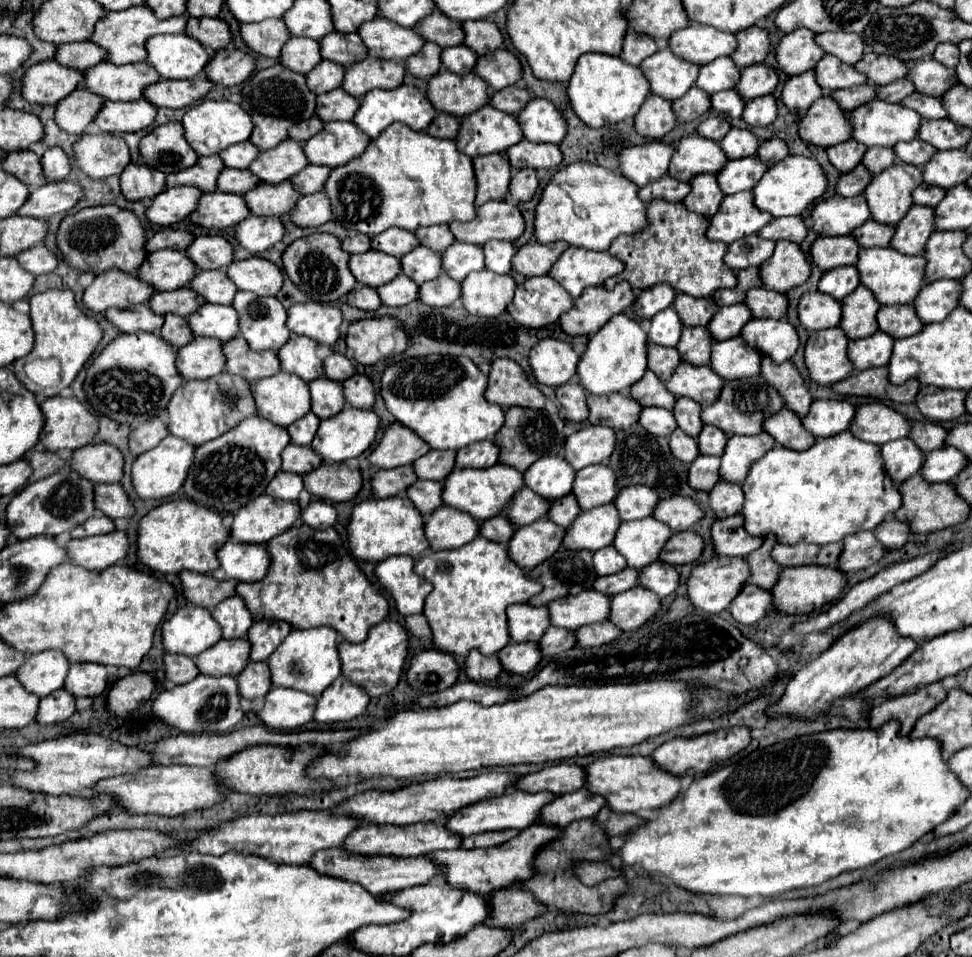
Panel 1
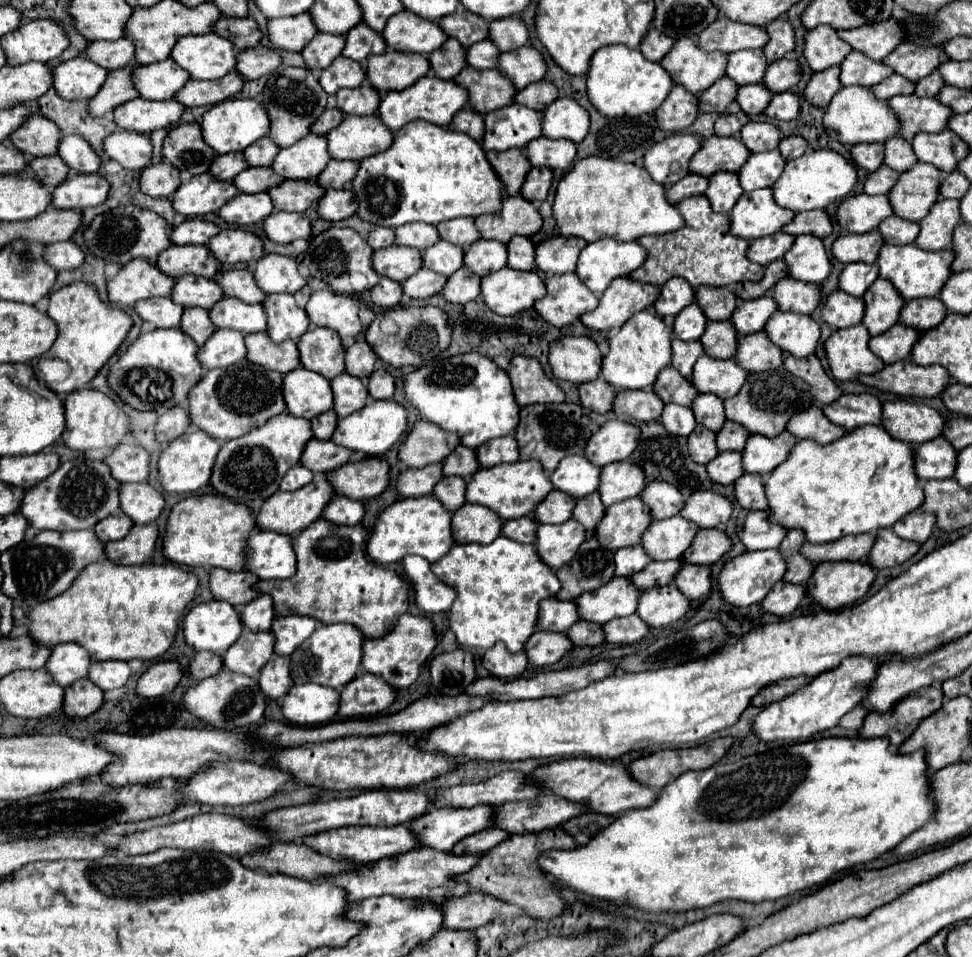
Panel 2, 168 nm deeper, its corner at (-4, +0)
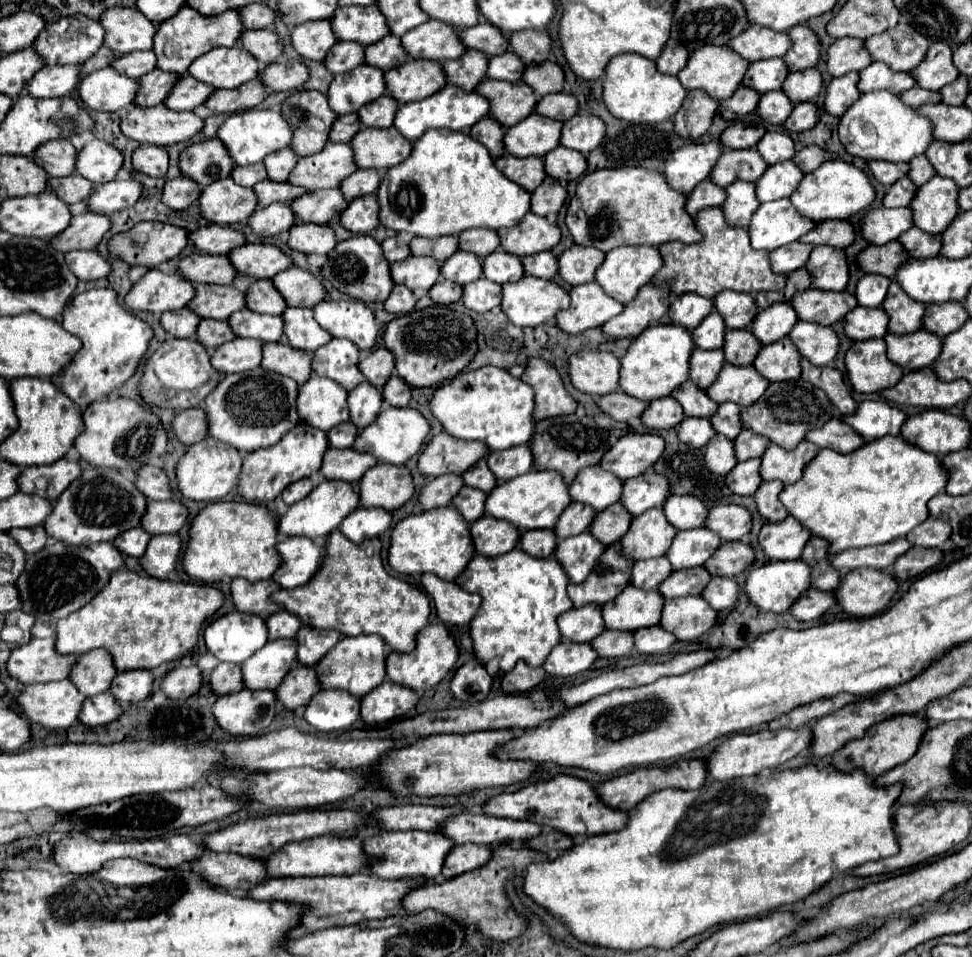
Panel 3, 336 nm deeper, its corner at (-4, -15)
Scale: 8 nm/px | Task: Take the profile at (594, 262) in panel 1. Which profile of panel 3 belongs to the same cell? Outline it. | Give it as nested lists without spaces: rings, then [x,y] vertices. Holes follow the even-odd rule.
[[[639,245],[639,247],[617,247],[613,251],[607,253],[603,265],[597,269],[595,281],[599,281],[599,285],[605,289],[607,295],[611,295],[613,299],[617,299],[619,303],[629,303],[631,299],[635,299],[637,291],[651,283],[653,275],[663,267],[663,259],[659,253],[659,247],[651,247],[651,245]]]

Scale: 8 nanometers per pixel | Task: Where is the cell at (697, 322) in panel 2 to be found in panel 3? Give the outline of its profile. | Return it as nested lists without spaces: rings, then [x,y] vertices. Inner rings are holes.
[[[713,311],[701,321],[697,329],[693,329],[695,345],[701,349],[721,349],[725,343],[725,331],[727,325],[723,323],[723,317],[717,311]]]

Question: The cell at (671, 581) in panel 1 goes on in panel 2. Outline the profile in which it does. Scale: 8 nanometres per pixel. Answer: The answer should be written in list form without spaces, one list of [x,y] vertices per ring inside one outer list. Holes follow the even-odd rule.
[[[683,564],[683,568],[675,574],[673,582],[691,600],[699,600],[707,596],[707,592],[711,590],[711,578],[707,566]]]

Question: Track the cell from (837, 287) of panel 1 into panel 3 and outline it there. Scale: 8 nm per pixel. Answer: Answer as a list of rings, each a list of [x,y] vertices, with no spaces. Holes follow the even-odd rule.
[[[863,275],[857,283],[857,301],[863,307],[879,307],[887,295],[887,289],[891,285],[889,277],[883,275]]]

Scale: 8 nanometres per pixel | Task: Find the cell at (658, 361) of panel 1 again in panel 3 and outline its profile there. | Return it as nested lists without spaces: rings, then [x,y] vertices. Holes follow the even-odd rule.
[[[695,347],[691,355],[689,379],[695,381],[701,389],[707,389],[717,379],[723,363],[725,363],[725,353],[721,349],[705,351],[705,349]]]

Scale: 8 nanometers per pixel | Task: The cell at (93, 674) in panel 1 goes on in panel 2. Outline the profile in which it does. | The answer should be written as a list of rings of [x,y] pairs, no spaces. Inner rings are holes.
[[[107,660],[107,662],[93,662],[87,678],[95,680],[95,684],[99,684],[99,688],[103,688],[103,692],[107,692],[113,688],[121,688],[127,682],[129,674],[131,674],[131,670],[129,670],[127,662]]]

